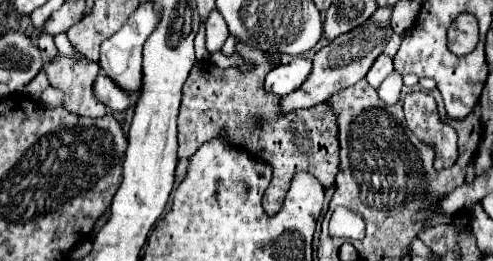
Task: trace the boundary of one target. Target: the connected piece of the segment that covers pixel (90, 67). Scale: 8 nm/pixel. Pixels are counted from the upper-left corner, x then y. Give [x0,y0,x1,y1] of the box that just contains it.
[42,53,106,117]

